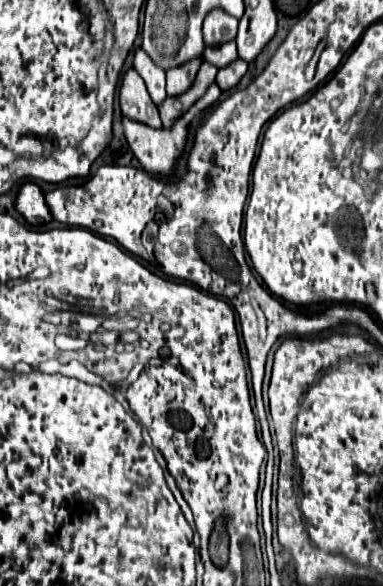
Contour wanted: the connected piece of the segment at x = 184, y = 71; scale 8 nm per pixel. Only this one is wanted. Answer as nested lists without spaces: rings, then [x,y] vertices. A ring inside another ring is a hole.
[[[193,58],[191,62],[185,62],[183,66],[175,66],[167,70],[167,96],[183,94],[191,86],[199,66],[201,66],[201,58]]]

